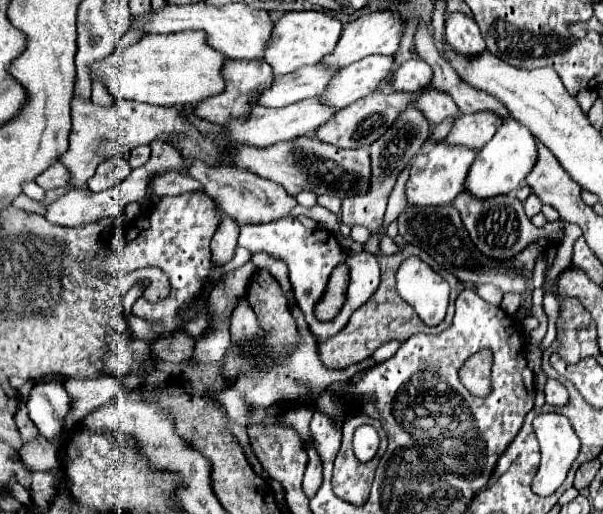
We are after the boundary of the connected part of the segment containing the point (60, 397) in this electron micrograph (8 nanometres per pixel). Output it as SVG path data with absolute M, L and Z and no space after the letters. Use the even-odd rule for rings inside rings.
M40 382L32 388L28 398L28 416L38 426L42 436L58 436L68 412L68 394L62 384Z

